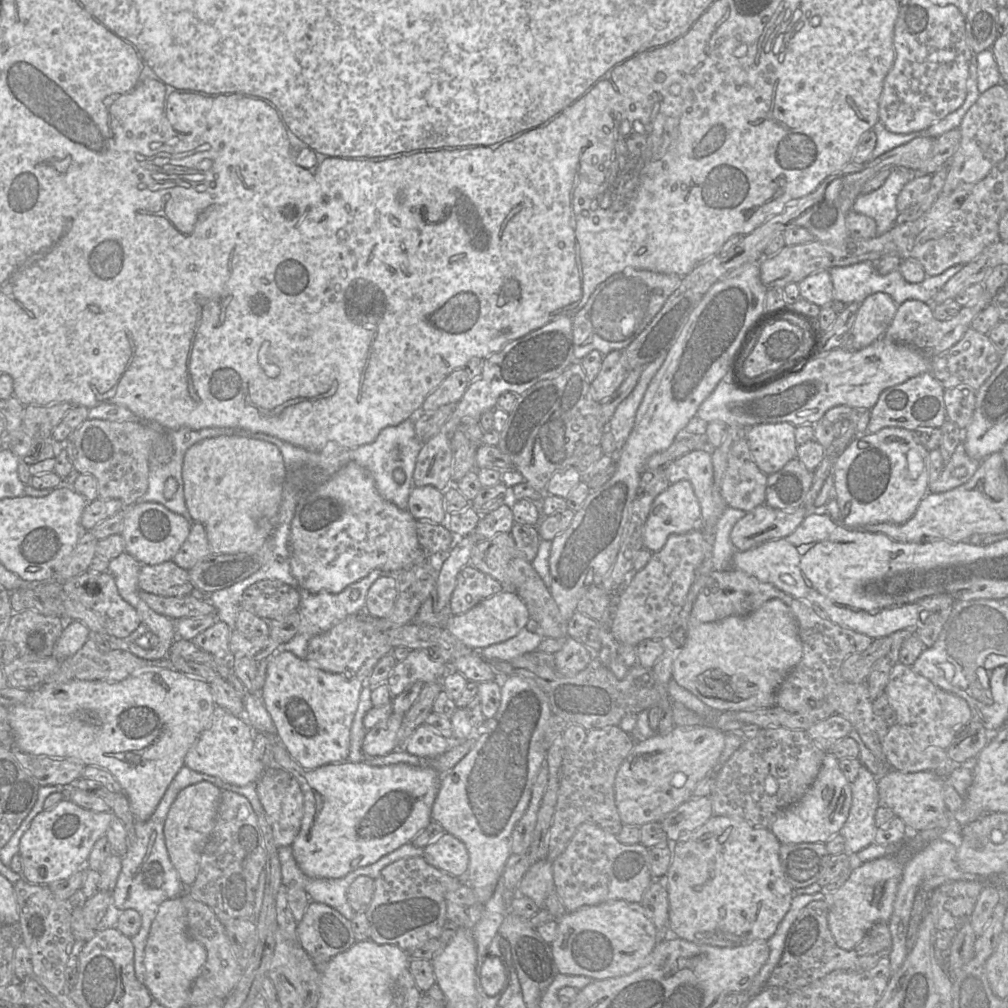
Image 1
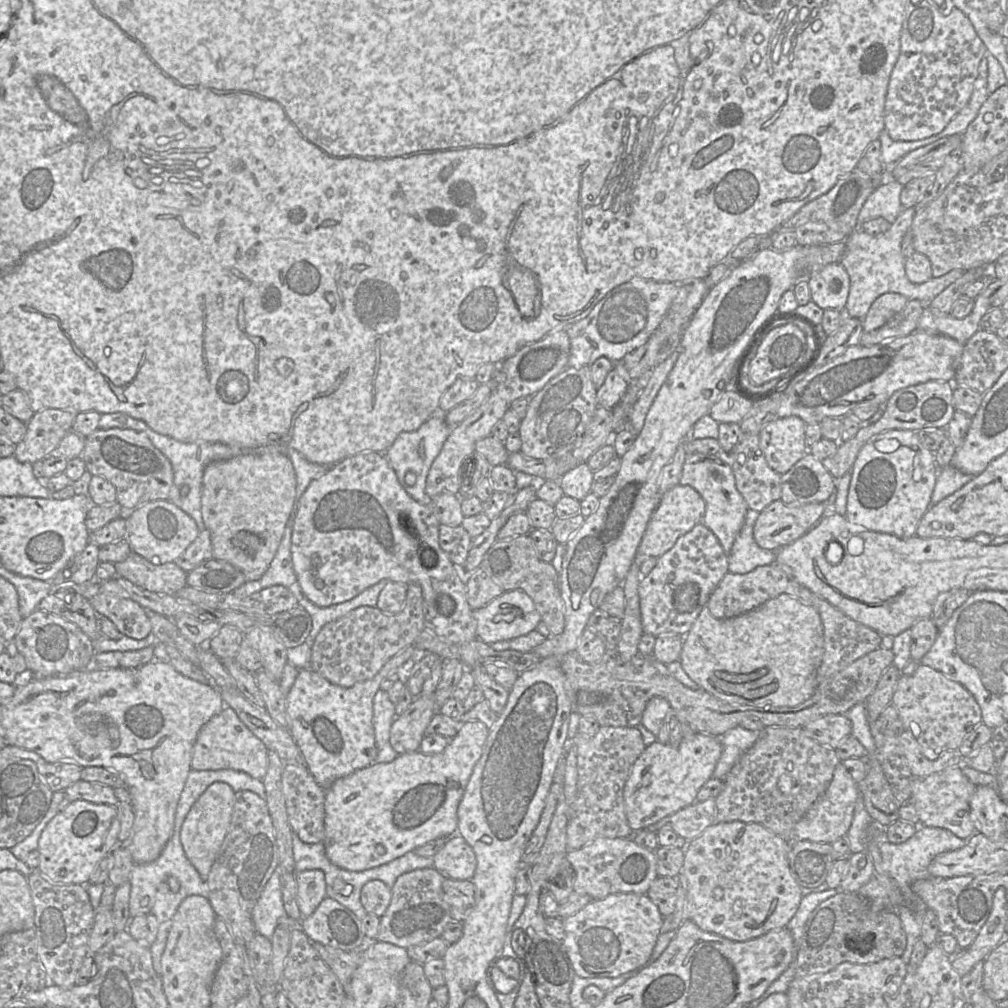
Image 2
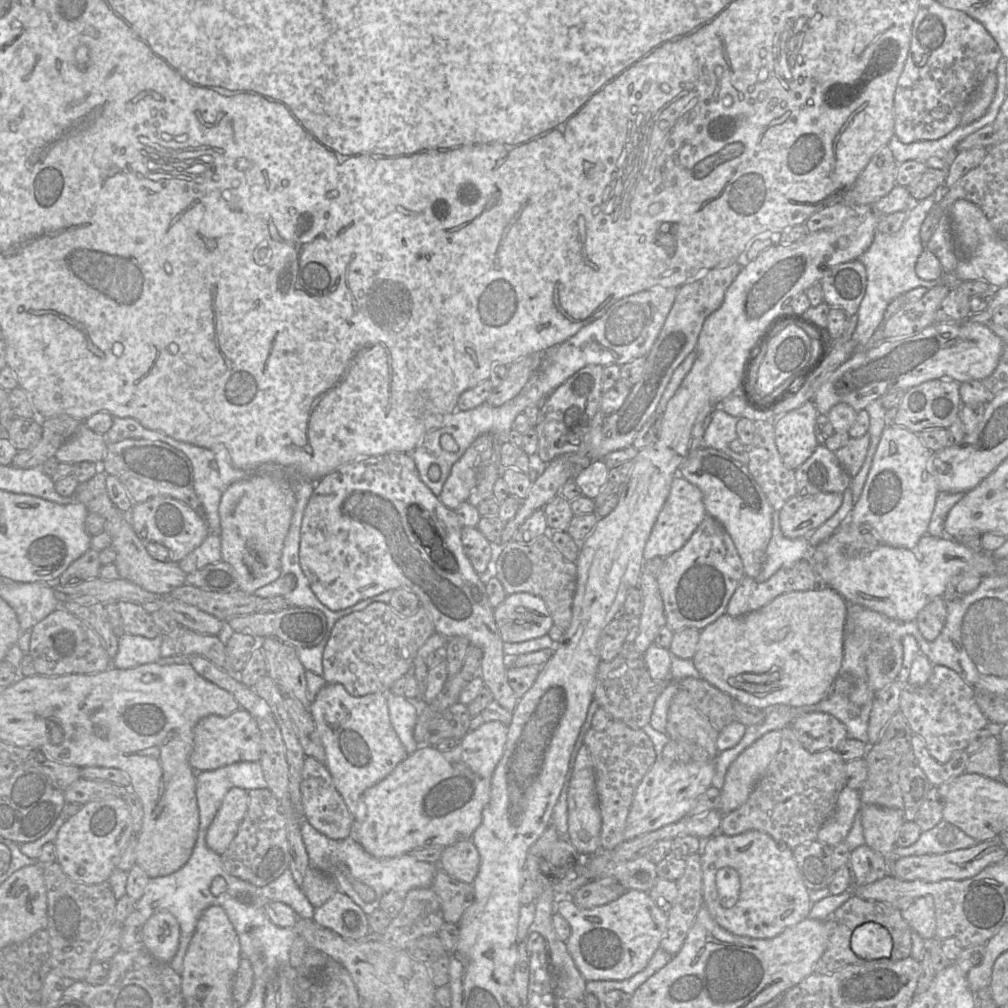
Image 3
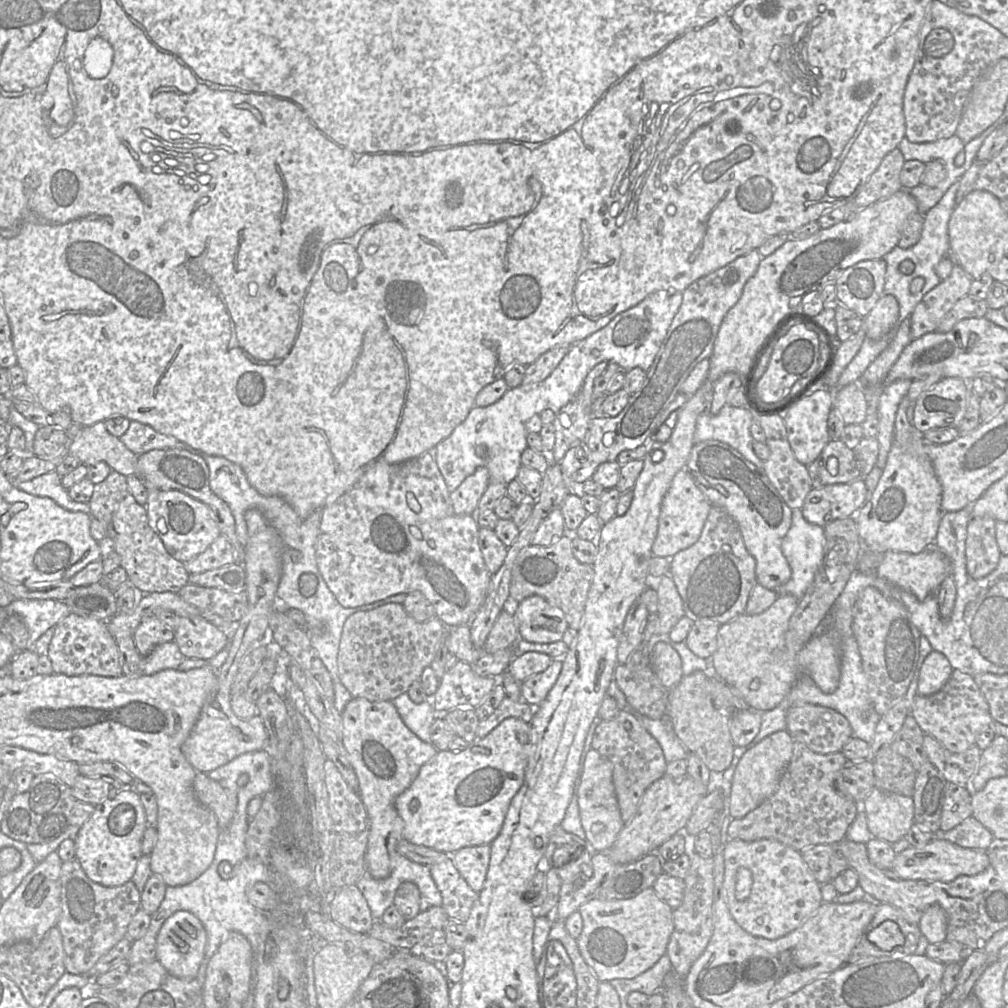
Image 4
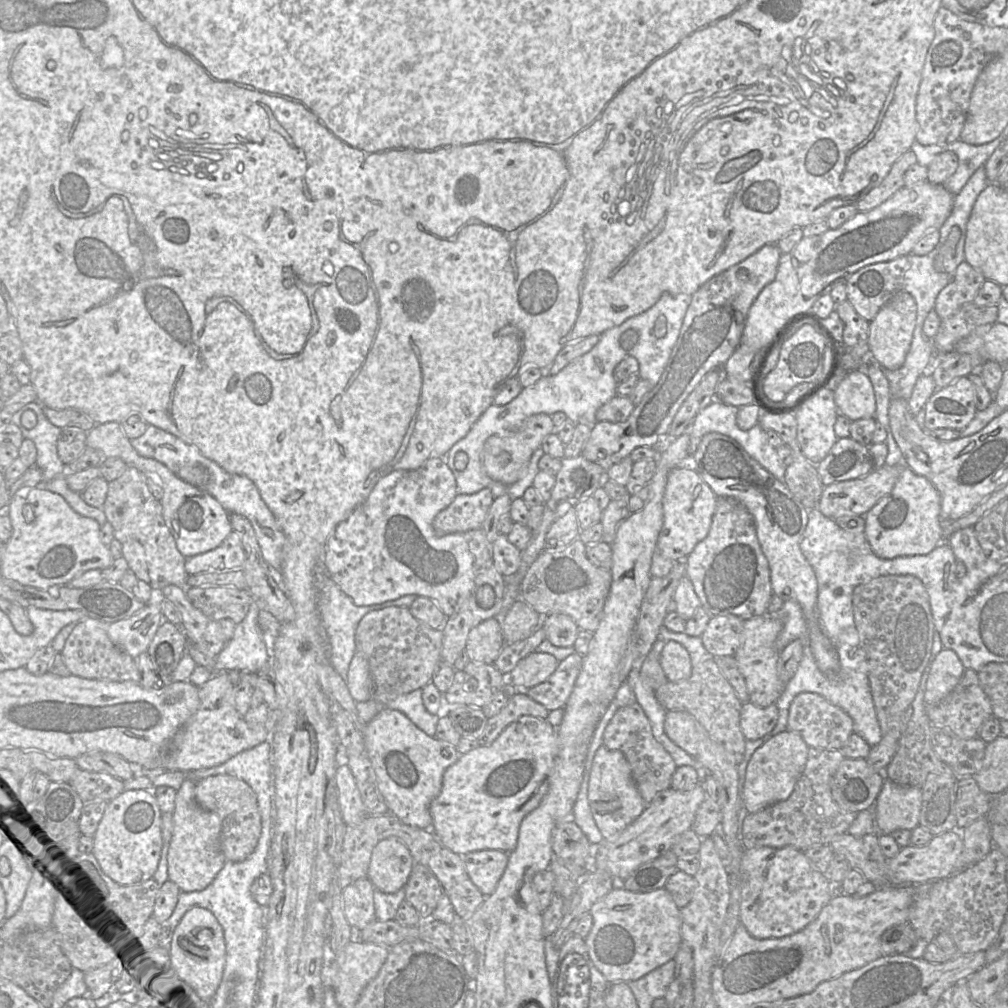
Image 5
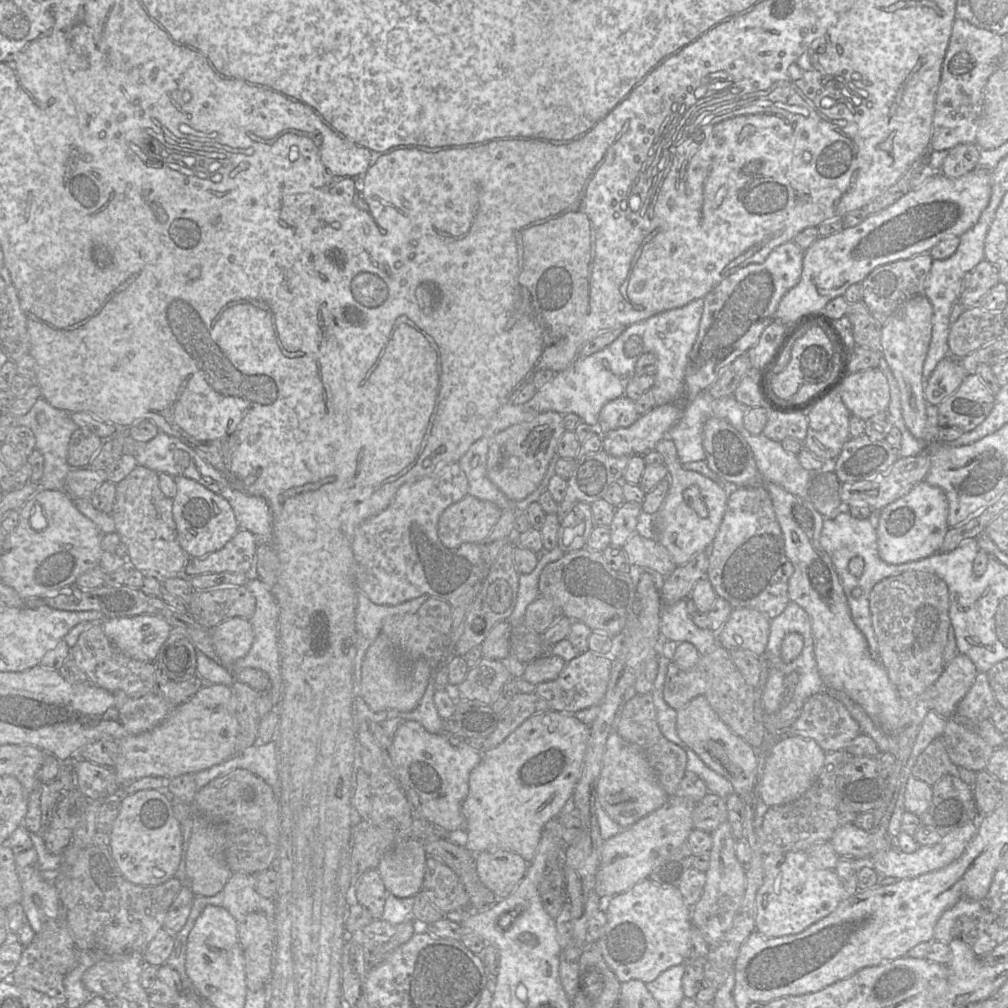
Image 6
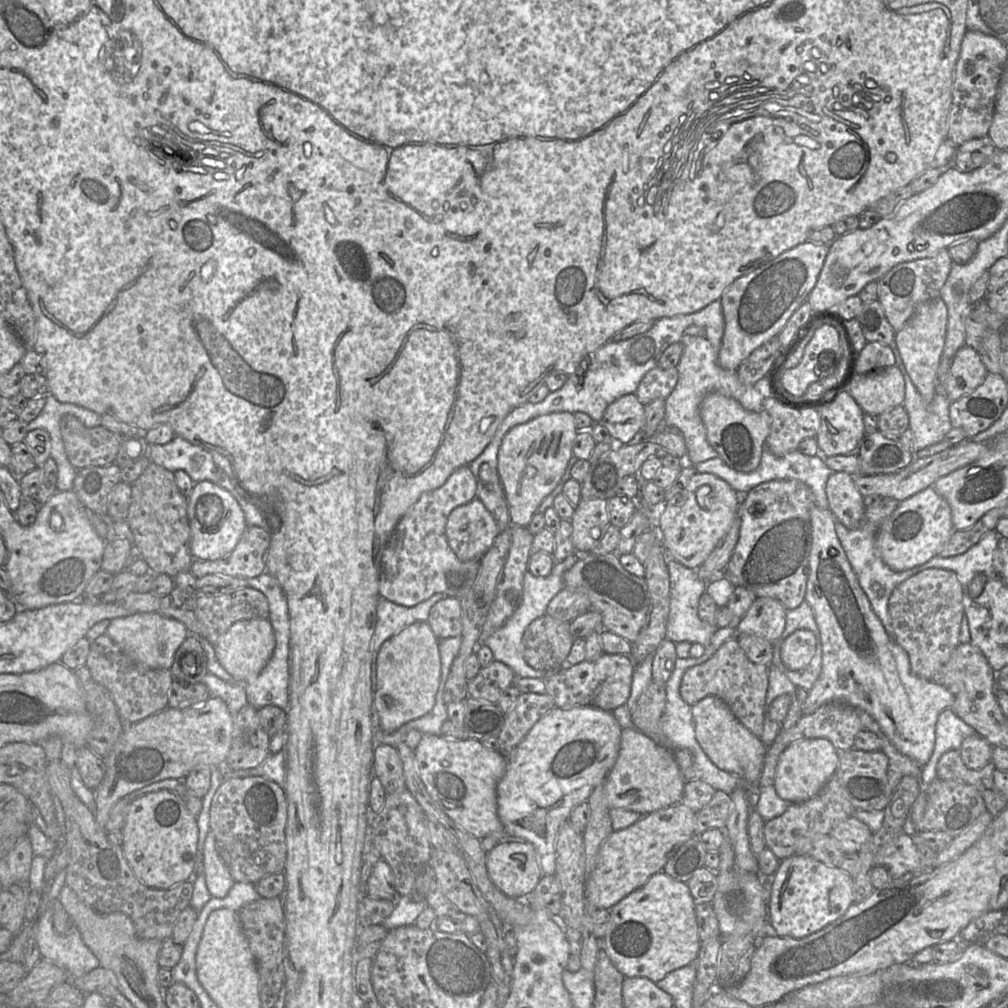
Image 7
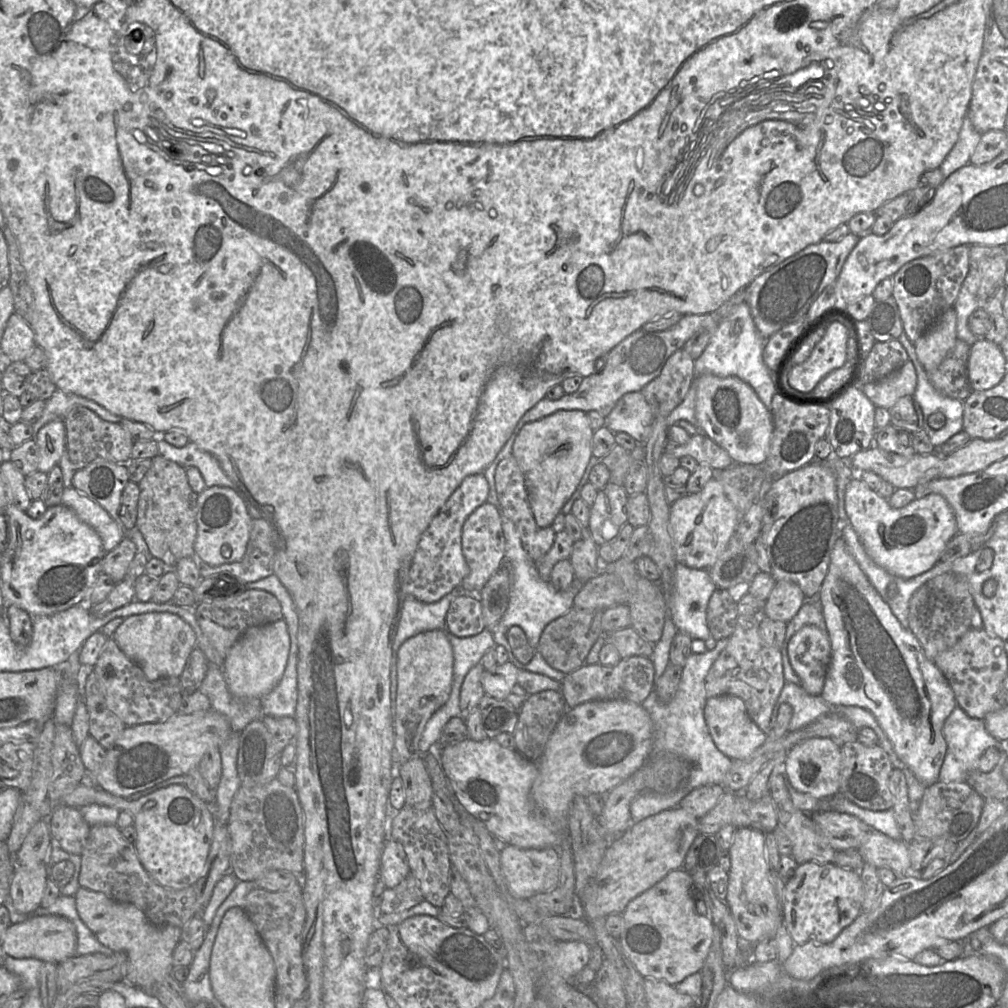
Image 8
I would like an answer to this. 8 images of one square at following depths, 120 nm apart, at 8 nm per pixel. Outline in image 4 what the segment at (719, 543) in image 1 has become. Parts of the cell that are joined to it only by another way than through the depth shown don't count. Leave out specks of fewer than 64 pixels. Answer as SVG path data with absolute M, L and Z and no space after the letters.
M792 510L792 524L781 544L792 574L784 585L775 588L778 593L802 598L822 563L824 533L824 527L809 523L801 510Z

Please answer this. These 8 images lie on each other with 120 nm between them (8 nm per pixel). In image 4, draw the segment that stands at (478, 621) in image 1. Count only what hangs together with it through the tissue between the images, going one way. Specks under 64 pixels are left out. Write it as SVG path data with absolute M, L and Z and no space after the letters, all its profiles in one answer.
M533 595L514 605L520 640L534 643L562 641L569 628L560 608L552 606L546 599Z

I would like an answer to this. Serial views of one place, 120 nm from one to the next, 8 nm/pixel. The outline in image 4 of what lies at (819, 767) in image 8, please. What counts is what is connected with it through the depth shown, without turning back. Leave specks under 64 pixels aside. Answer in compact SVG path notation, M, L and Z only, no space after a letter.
M780 730L767 736L742 755L733 774L728 798L728 810L731 818L744 817L775 793L792 754L792 736L788 730Z

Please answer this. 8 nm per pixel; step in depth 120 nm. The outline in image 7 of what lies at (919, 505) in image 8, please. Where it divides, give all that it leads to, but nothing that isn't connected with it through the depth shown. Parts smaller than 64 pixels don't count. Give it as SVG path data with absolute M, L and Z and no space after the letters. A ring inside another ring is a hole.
M834 472L826 482L825 491L829 509L837 521L848 529L858 528L866 506L852 476L846 472ZM927 487L901 501L895 511L883 521L875 538L875 546L884 564L895 571L905 571L925 564L937 556L954 530L949 504L933 487Z

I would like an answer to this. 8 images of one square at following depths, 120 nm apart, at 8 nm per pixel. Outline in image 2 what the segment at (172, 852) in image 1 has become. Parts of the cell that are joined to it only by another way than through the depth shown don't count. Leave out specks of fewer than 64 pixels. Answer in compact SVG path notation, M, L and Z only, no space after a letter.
M214 782L200 795L190 808L180 828L180 841L185 855L203 880L207 880L212 864L227 835L233 808L235 791L225 782Z

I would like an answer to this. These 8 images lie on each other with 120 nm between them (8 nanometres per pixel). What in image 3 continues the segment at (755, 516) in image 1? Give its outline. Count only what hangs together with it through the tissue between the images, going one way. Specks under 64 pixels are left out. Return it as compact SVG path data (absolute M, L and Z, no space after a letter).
M843 493L796 495L778 512L781 532L790 539L806 537L831 518L842 502Z

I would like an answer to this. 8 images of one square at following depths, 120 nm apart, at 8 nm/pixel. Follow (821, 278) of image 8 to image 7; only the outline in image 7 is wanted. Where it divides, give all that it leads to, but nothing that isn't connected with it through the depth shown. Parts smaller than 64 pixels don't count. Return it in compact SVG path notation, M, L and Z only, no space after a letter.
M810 241L800 243L737 278L724 290L719 300L724 317L724 334L718 355L722 368L736 370L755 349L782 331L815 287L829 247L830 244Z

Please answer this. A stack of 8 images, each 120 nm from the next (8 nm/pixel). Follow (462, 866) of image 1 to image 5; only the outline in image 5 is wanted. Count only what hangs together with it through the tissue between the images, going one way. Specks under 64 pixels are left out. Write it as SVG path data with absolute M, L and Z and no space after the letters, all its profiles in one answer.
M486 849L461 856L472 882L484 896L491 895L505 871L509 853L497 849Z

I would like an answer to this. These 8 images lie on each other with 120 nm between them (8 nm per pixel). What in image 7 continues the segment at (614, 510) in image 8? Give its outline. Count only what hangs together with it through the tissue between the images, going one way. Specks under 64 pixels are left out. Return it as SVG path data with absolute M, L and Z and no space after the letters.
M581 499L570 522L571 540L575 550L590 552L610 525L607 499Z

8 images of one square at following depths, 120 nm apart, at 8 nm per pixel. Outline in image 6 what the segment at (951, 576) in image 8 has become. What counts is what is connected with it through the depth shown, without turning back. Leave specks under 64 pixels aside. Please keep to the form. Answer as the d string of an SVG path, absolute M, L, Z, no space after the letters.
M908 571L885 578L870 590L869 608L877 641L877 660L887 670L889 679L902 698L917 698L933 686L946 666L943 656L951 625L949 589L946 582L934 573L922 571Z

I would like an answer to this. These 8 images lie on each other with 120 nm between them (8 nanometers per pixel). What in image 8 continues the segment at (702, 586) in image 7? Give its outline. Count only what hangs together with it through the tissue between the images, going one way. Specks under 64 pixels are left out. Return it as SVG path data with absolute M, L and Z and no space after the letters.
M677 563L670 618L678 632L689 635L691 639L706 641L713 638L706 621L706 610L716 589L707 570Z

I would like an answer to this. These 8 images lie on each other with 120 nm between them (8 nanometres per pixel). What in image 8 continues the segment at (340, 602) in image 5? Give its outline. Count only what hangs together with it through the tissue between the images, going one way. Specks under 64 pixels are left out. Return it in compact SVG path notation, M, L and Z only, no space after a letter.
M456 587L440 600L424 603L412 596L402 596L400 611L395 625L392 649L396 654L399 646L408 638L430 630L445 630L446 615L451 602L459 596L471 593Z

